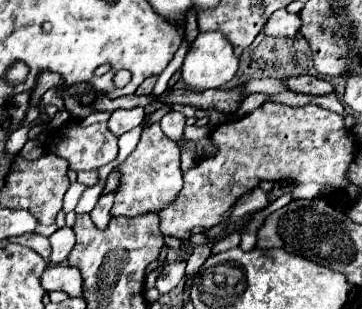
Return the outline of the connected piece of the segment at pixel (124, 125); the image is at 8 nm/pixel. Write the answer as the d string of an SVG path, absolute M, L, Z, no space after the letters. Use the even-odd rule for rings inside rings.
M134 107L134 109L118 109L112 113L110 121L108 121L108 129L120 137L122 133L138 127L142 121L144 121L146 113L144 113L144 107Z

